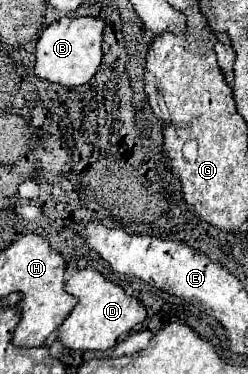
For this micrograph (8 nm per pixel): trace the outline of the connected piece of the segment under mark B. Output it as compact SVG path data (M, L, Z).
M61 17L43 29L37 41L35 73L41 79L61 83L67 87L87 83L101 65L103 59L103 31L105 21L101 17Z

